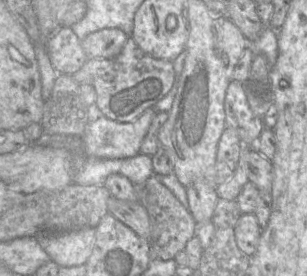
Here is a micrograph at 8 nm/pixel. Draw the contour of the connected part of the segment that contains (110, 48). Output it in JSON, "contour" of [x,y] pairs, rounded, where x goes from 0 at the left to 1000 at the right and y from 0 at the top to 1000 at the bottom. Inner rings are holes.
{"contour":[[[342,101],[283,127],[264,163],[287,207],[355,214],[394,188],[414,134],[417,127],[384,101]]]}

